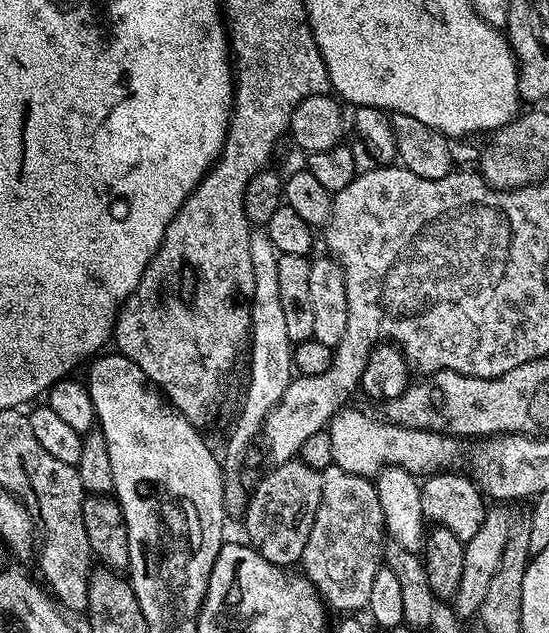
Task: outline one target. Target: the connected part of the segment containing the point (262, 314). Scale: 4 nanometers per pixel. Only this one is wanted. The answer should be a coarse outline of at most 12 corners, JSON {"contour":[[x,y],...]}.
{"contour":[[252,230],[251,364],[222,452],[223,507],[247,510],[243,458],[296,374],[279,250]]}

